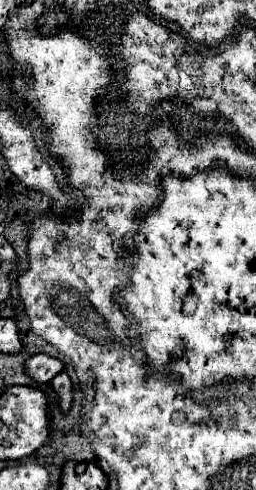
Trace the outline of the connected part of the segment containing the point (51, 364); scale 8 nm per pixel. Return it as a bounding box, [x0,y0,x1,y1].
[24,354,64,384]

